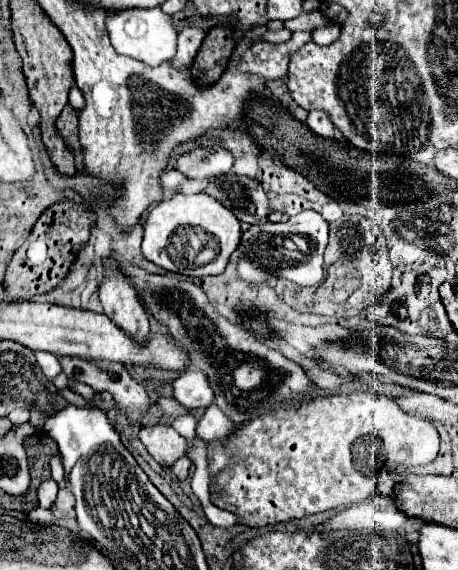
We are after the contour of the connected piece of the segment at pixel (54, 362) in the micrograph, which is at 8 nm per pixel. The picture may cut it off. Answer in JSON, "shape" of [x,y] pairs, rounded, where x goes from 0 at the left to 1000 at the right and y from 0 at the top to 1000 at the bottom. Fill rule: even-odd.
{"shape":[[[85,616],[85,619],[76,619],[76,626],[81,626],[81,637],[90,640],[90,651],[94,651],[94,658],[98,658],[107,668],[116,668],[116,665],[120,665],[120,661],[133,654],[129,630],[124,630],[116,619]]]}

